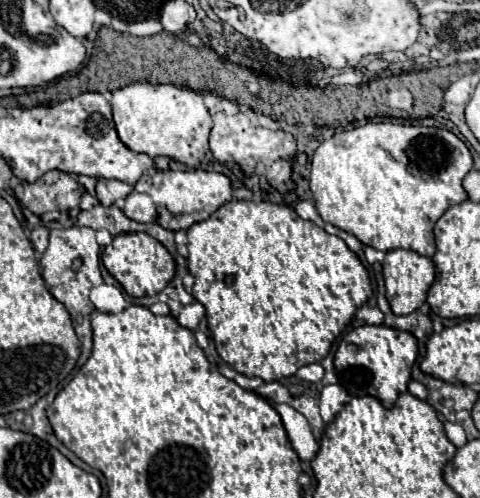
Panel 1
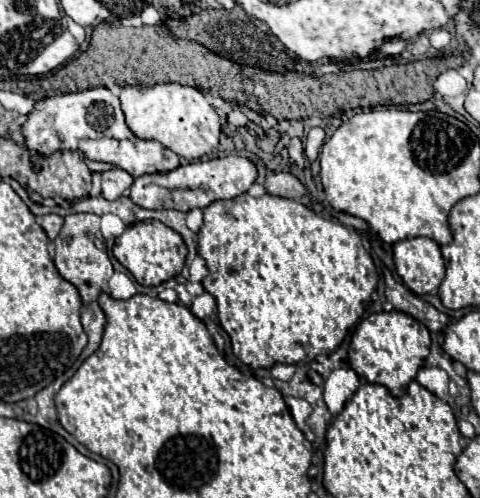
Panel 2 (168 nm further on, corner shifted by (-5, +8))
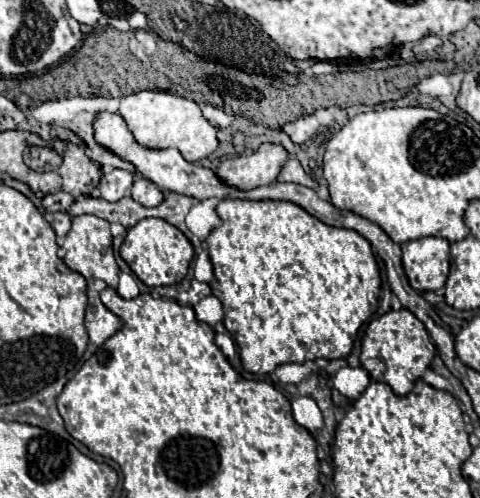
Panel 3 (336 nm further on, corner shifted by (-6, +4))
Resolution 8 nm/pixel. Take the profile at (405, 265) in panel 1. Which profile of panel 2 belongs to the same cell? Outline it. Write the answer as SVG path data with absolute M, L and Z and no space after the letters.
M408 238L396 242L392 248L396 272L408 290L424 296L440 286L444 280L444 258L432 238Z

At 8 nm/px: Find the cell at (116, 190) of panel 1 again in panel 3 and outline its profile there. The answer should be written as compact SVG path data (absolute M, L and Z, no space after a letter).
M107 170L99 182L101 196L107 202L117 202L123 196L129 194L129 188L133 186L133 174L127 170Z

